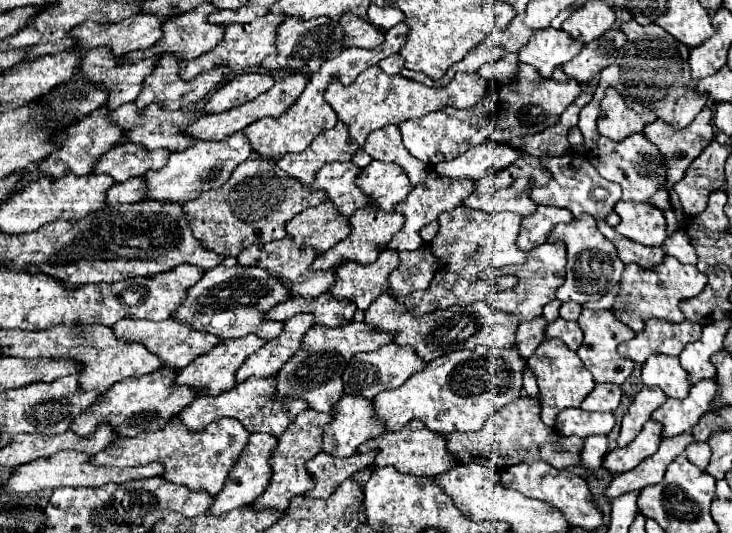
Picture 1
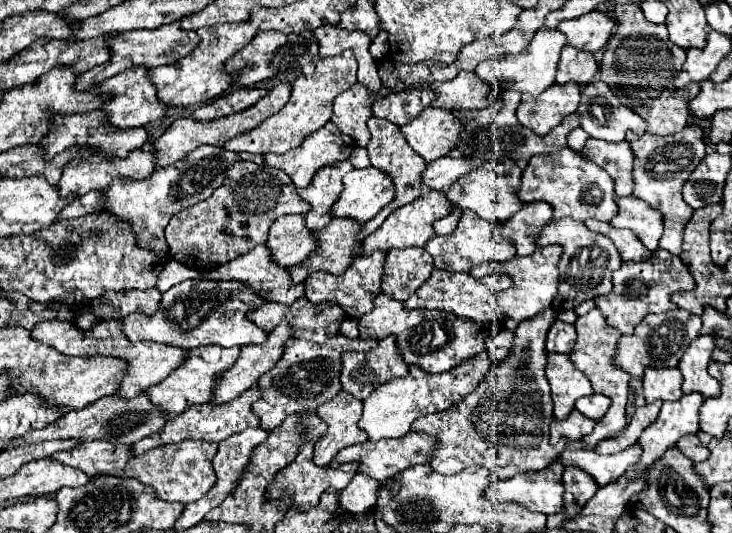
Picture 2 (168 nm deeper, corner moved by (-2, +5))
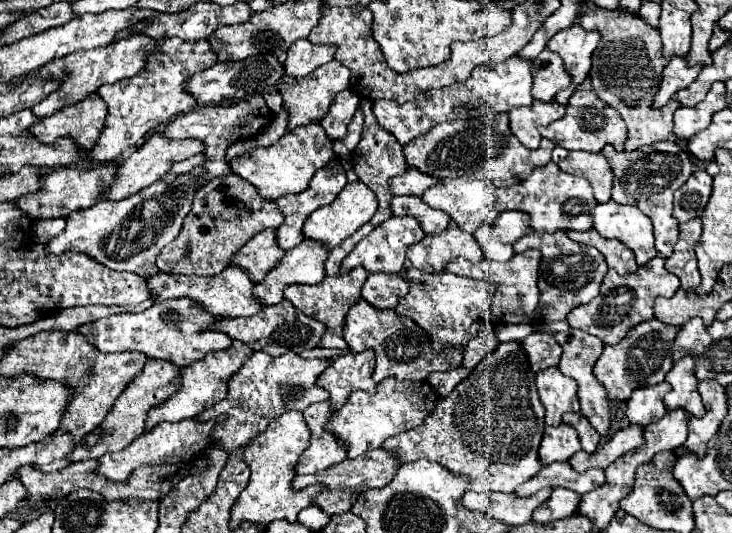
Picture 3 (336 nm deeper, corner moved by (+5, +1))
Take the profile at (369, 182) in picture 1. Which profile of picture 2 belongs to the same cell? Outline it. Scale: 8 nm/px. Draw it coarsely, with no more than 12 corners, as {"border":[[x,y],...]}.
{"border":[[369,166],[343,178],[333,218],[369,222],[395,196],[387,174]]}

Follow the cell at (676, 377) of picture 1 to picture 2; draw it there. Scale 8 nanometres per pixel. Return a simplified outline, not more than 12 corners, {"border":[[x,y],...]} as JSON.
{"border":[[647,368],[643,396],[679,400],[683,376],[677,368]]}

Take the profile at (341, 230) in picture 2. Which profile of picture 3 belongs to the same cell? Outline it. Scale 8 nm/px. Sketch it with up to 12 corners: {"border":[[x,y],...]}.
{"border":[[304,238],[254,286],[270,306],[288,284],[318,284],[330,248]]}

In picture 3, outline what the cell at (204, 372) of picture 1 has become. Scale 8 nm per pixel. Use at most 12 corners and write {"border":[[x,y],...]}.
{"border":[[150,360],[72,462],[120,452],[146,430],[148,410],[180,390],[182,368]]}

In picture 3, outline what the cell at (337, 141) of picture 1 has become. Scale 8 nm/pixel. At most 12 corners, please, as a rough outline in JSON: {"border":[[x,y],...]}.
{"border":[[320,124],[294,128],[230,168],[264,198],[304,192],[336,158]]}

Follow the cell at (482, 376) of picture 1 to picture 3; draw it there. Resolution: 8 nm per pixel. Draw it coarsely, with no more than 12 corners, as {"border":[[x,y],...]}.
{"border":[[388,378],[352,392],[328,430],[348,458],[422,424],[438,392]]}

